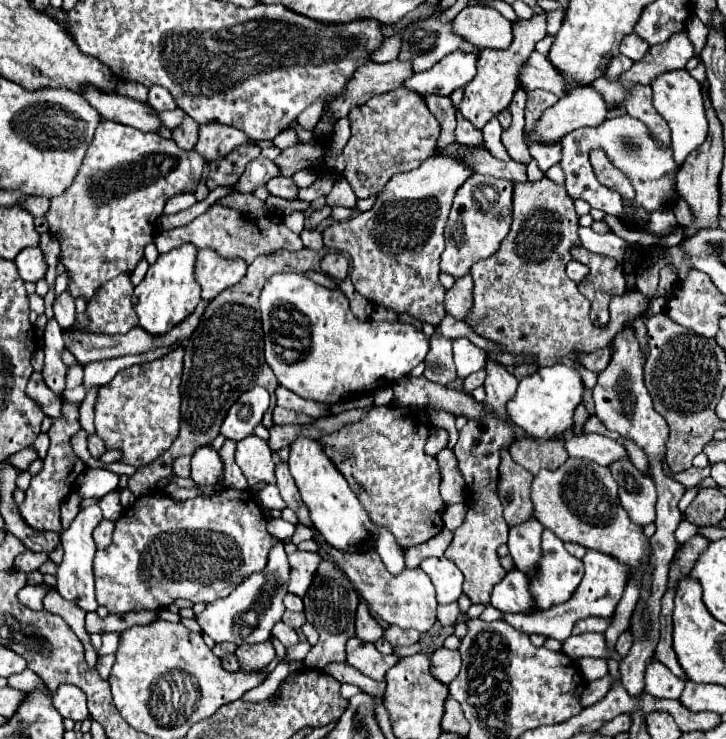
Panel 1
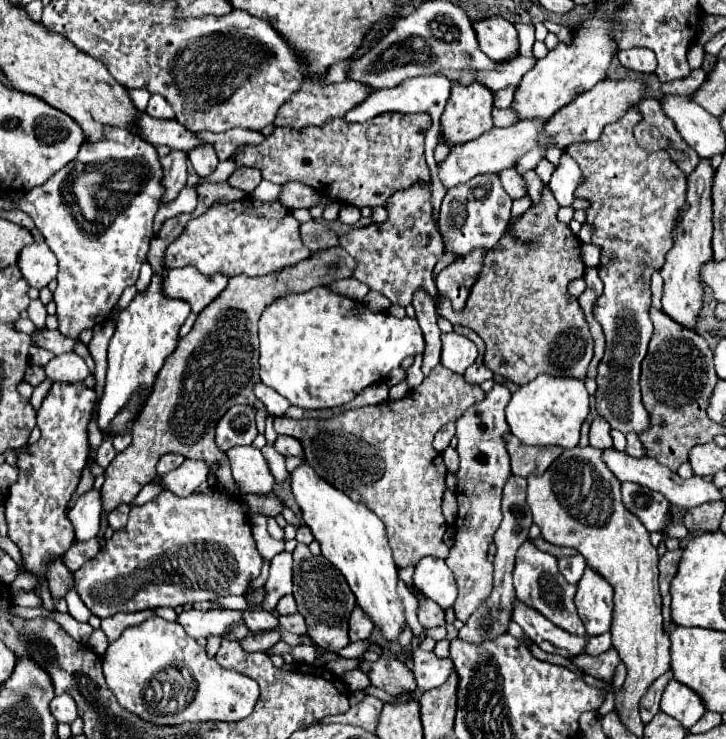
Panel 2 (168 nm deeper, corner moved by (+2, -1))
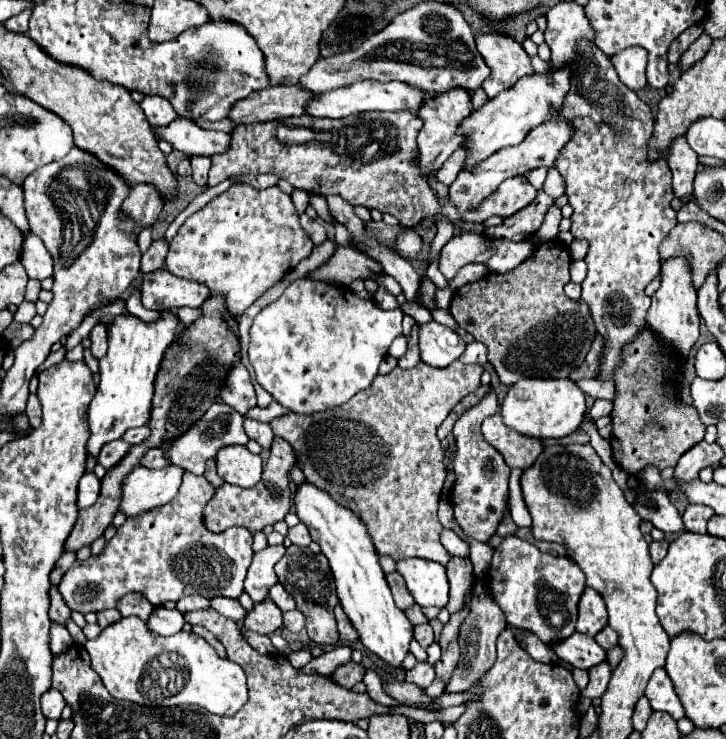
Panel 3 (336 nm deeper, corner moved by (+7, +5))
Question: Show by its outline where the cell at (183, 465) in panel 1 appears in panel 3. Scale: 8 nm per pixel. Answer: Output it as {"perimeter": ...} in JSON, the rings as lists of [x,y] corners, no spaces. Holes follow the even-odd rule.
{"perimeter":[[[151,447],[143,457],[141,457],[141,465],[149,467],[149,469],[163,469],[169,465],[169,461],[165,459],[163,451],[159,451],[157,447]]]}

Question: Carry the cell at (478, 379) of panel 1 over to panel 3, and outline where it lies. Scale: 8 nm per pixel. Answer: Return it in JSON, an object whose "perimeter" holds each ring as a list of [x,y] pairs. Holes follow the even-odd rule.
{"perimeter":[[[471,341],[471,343],[467,343],[467,349],[459,357],[459,361],[465,365],[471,365],[471,363],[485,365],[487,363],[487,347],[479,341]]]}

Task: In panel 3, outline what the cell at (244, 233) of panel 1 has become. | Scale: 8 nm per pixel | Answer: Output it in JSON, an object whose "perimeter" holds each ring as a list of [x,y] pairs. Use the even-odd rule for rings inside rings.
{"perimeter":[[[235,183],[235,185],[231,185],[225,193],[217,195],[215,199],[211,199],[203,209],[199,209],[197,213],[193,213],[193,215],[181,225],[179,233],[175,235],[175,239],[173,239],[171,245],[169,245],[169,253],[167,253],[165,267],[167,267],[167,271],[171,271],[171,273],[177,275],[177,277],[183,277],[183,279],[189,279],[189,281],[195,281],[195,283],[203,283],[203,285],[207,285],[209,291],[211,291],[211,297],[221,295],[221,297],[225,299],[225,307],[227,307],[227,311],[229,311],[231,315],[235,315],[235,317],[241,317],[243,311],[245,311],[247,307],[251,307],[251,305],[253,305],[253,303],[255,303],[255,301],[257,301],[267,289],[271,289],[279,279],[283,279],[283,275],[287,275],[289,271],[293,271],[301,259],[305,259],[305,257],[311,255],[311,251],[313,251],[313,241],[305,235],[303,227],[299,225],[299,215],[297,215],[297,211],[295,211],[295,207],[293,207],[289,195],[285,195],[279,187],[269,187],[269,189],[259,191],[259,189],[253,189],[251,185]]]}

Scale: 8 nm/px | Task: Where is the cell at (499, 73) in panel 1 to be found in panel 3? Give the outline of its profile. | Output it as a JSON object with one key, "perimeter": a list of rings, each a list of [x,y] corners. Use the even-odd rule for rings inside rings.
{"perimeter":[[[451,89],[443,95],[437,95],[435,99],[429,99],[427,103],[423,103],[423,107],[419,109],[423,127],[417,135],[417,163],[419,163],[423,177],[441,169],[445,159],[459,147],[459,143],[463,143],[463,137],[457,135],[457,127],[467,115],[471,115],[471,95],[465,89]]]}

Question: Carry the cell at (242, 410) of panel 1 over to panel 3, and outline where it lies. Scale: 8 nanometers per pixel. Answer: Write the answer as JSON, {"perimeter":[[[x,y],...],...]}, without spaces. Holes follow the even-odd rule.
{"perimeter":[[[215,403],[207,409],[203,419],[199,419],[199,423],[193,423],[193,427],[187,433],[175,437],[173,441],[161,443],[161,451],[167,451],[167,459],[171,459],[171,465],[183,467],[185,471],[191,471],[195,475],[203,475],[205,463],[213,459],[221,447],[237,445],[237,443],[247,445],[247,441],[249,437],[243,431],[243,417],[235,413],[231,407],[225,407],[223,403]]]}

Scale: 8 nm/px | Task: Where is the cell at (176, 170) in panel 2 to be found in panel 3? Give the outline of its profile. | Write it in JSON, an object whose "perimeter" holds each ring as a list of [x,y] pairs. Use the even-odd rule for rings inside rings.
{"perimeter":[[[151,185],[131,187],[131,193],[123,201],[123,215],[127,219],[135,219],[135,235],[139,235],[145,227],[151,227],[161,213],[163,199]]]}

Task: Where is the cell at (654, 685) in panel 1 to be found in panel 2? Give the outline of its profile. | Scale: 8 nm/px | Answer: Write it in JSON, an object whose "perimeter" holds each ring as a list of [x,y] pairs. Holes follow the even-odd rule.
{"perimeter":[[[672,671],[664,673],[662,677],[658,677],[648,687],[648,691],[644,693],[644,697],[640,699],[640,717],[642,717],[644,723],[650,723],[652,717],[660,711],[660,699],[662,699],[662,693],[664,693],[664,685],[668,685],[670,679],[672,679]]]}

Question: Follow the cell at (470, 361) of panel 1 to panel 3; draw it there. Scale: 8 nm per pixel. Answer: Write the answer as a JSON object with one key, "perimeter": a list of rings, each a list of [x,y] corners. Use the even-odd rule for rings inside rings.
{"perimeter":[[[429,321],[419,325],[419,353],[421,361],[431,367],[447,367],[465,351],[465,341],[449,327]]]}

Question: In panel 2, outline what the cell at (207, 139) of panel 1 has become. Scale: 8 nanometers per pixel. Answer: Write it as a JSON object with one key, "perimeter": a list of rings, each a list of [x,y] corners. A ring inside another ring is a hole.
{"perimeter":[[[204,143],[200,149],[192,149],[192,153],[188,153],[188,159],[200,177],[208,177],[218,167],[218,155],[212,143]]]}

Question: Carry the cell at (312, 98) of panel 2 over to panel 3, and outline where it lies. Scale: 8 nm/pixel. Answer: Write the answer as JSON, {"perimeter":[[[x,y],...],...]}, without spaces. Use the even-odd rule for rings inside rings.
{"perimeter":[[[269,85],[259,95],[249,95],[231,107],[227,119],[233,127],[247,123],[265,123],[285,117],[299,117],[305,111],[311,93],[295,85]]]}

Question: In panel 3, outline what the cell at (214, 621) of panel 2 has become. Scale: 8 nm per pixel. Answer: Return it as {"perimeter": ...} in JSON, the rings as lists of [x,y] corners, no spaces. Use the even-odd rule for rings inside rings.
{"perimeter":[[[155,607],[149,621],[147,621],[147,629],[153,631],[155,635],[163,635],[163,637],[179,633],[183,625],[185,625],[183,615],[177,609],[169,611],[165,607]]]}

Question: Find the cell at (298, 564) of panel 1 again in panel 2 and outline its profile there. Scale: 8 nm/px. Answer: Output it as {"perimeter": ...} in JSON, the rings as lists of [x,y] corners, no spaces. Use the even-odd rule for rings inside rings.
{"perimeter":[[[282,551],[272,559],[266,589],[268,589],[268,595],[264,601],[266,611],[274,609],[280,597],[292,593],[292,553]]]}

